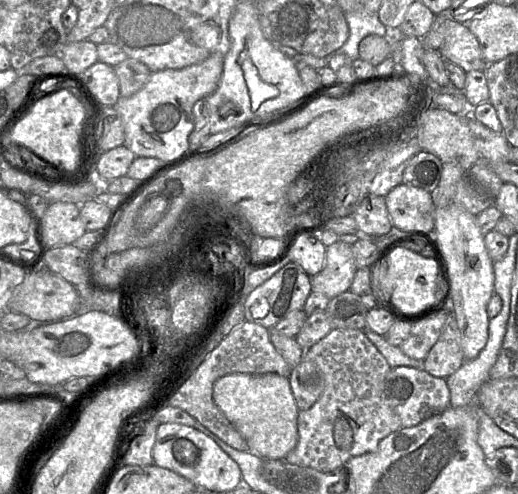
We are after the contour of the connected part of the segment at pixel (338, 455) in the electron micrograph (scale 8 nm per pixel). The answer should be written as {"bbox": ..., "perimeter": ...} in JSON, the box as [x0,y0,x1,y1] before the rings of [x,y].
{"bbox":[286,329,402,472],"perimeter":[[[332,329],[328,335],[307,350],[304,358],[313,361],[320,369],[325,389],[310,409],[299,411],[298,443],[286,456],[289,463],[322,472],[332,472],[353,457],[376,451],[382,439],[402,428],[399,416],[384,396],[384,382],[392,368],[367,338],[364,330]]]}

